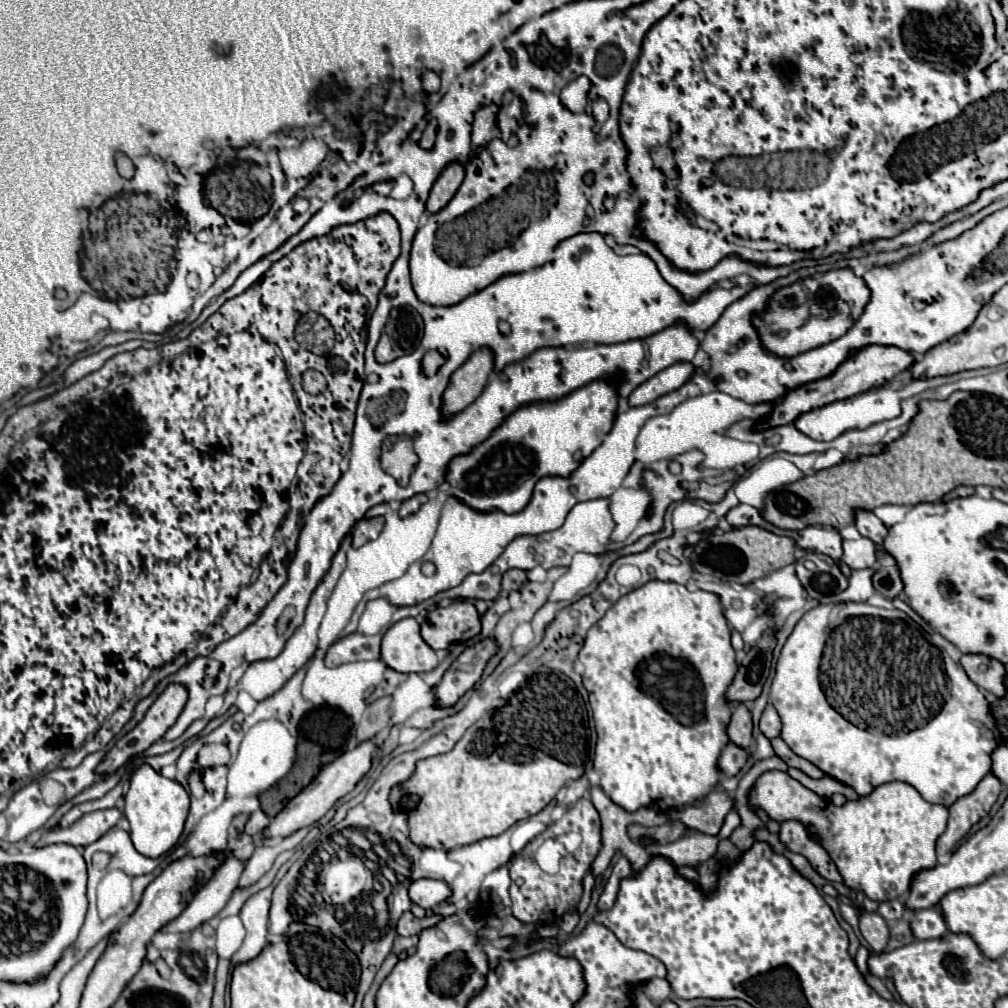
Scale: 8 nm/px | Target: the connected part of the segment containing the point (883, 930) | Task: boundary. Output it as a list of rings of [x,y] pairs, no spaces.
[[[864,911],[860,915],[860,931],[862,931],[862,937],[874,949],[874,953],[880,953],[886,947],[888,939],[890,939],[888,925],[886,925],[886,921],[878,913],[866,913]]]

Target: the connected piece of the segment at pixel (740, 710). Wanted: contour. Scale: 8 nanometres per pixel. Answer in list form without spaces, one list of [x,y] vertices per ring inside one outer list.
[[[738,703],[734,707],[732,713],[732,721],[728,725],[728,737],[732,743],[736,743],[738,747],[748,747],[750,739],[752,739],[752,713],[748,711],[748,707],[744,703]]]

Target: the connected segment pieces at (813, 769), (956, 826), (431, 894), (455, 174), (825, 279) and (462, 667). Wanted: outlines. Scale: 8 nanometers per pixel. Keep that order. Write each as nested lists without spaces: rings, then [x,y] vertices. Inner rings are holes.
[[[774,737],[774,739],[772,739],[772,747],[774,747],[776,755],[778,755],[780,759],[784,759],[790,767],[800,769],[800,771],[804,771],[806,775],[810,775],[810,777],[814,777],[814,779],[822,779],[822,777],[826,775],[826,773],[822,773],[822,769],[818,769],[818,767],[812,765],[810,761],[798,757],[798,755],[796,755],[780,737]]]
[[[988,775],[974,787],[974,793],[960,797],[950,807],[948,827],[936,841],[938,857],[948,857],[954,851],[956,843],[970,831],[970,827],[988,815],[1000,791],[1002,791],[1002,783],[998,781],[998,777]]]
[[[416,879],[408,887],[408,895],[412,903],[420,905],[422,909],[432,909],[450,897],[450,887],[436,879]]]
[[[452,161],[444,167],[444,171],[440,173],[440,177],[436,179],[436,183],[432,185],[430,197],[426,201],[426,209],[430,213],[440,211],[458,191],[458,187],[464,181],[464,165],[460,161]]]
[[[848,267],[832,269],[820,277],[804,277],[788,287],[776,289],[766,309],[752,317],[752,325],[770,353],[790,359],[806,349],[826,345],[826,341],[834,341],[834,337],[842,337],[862,315],[866,301],[870,301],[870,289],[862,277],[854,275]]]
[[[486,637],[476,641],[474,645],[466,647],[458,659],[450,665],[450,669],[444,673],[442,681],[436,687],[436,701],[440,707],[454,705],[468,689],[474,687],[474,683],[480,679],[486,663],[490,657],[498,653],[498,643],[494,637]]]

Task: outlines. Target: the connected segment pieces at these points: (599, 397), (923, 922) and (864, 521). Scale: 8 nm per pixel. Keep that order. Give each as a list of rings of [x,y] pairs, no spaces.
[[[598,379],[592,381],[574,393],[562,397],[556,403],[532,403],[514,411],[484,443],[476,445],[468,455],[460,455],[450,461],[448,467],[448,483],[452,485],[452,495],[458,497],[462,503],[478,509],[478,511],[492,511],[500,509],[504,513],[518,513],[530,501],[532,489],[538,479],[548,475],[568,477],[608,435],[612,429],[616,409],[618,409],[618,385],[612,379]]]
[[[938,907],[916,911],[910,925],[914,929],[916,939],[938,939],[944,933],[948,933],[946,921],[942,917],[942,909],[938,909]]]
[[[858,509],[856,511],[854,525],[856,525],[856,529],[860,531],[862,537],[872,539],[876,545],[880,545],[884,541],[886,533],[888,533],[886,525],[872,511],[864,511],[864,509]]]

